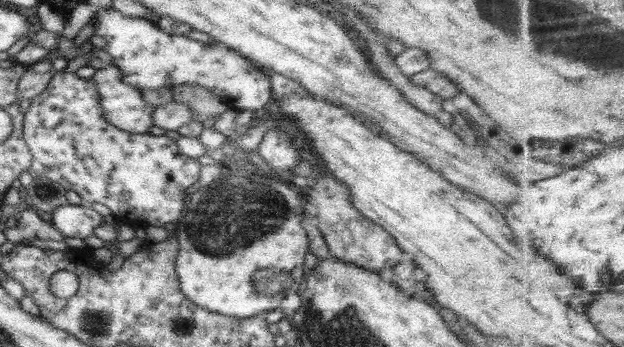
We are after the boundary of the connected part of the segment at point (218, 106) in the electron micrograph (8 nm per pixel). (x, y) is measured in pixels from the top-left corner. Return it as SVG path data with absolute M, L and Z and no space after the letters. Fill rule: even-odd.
M178 83L172 90L174 101L182 101L192 107L195 122L202 123L206 119L217 118L228 109L226 102L202 85Z

